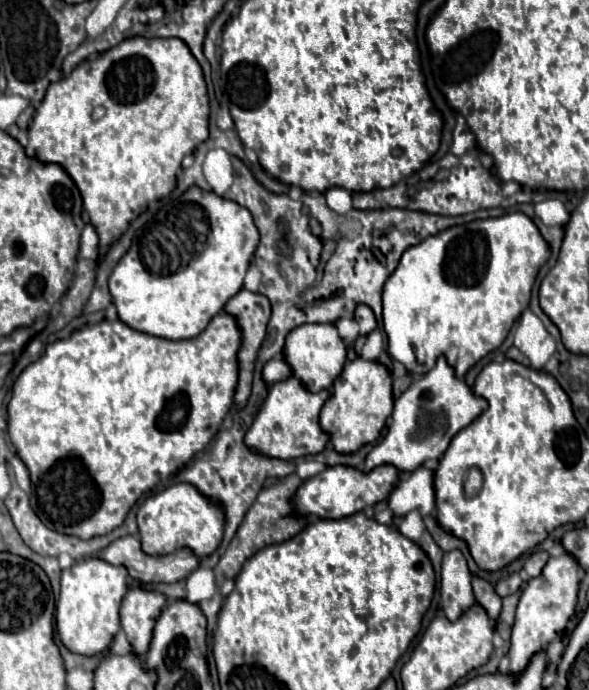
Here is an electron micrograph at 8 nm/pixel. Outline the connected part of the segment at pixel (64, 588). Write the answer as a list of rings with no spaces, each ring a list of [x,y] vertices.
[[[85,557],[73,563],[61,575],[61,597],[57,603],[57,635],[61,643],[77,655],[93,657],[105,651],[117,631],[119,625],[119,605],[127,593],[127,571],[123,567],[107,565],[101,559]]]

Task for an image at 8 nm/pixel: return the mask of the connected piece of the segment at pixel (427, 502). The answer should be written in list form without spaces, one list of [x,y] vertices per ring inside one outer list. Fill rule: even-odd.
[[[419,467],[415,469],[415,473],[401,477],[387,501],[393,517],[403,517],[413,509],[417,509],[423,517],[431,515],[431,511],[435,509],[433,471],[427,467]]]

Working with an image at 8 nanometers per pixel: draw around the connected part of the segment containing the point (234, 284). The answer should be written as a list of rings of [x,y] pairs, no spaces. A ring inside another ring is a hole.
[[[191,187],[171,209],[161,209],[141,231],[145,233],[133,239],[131,249],[109,277],[109,291],[119,319],[135,331],[163,339],[197,337],[207,323],[223,311],[223,305],[243,289],[245,273],[259,245],[259,231],[251,213],[235,205],[235,201]]]

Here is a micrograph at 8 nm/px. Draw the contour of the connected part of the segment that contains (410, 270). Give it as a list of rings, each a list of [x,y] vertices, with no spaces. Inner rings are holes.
[[[525,213],[449,227],[409,247],[383,289],[383,329],[389,339],[387,351],[391,359],[405,365],[409,373],[425,375],[443,353],[455,375],[463,377],[477,361],[505,341],[513,323],[529,305],[527,299],[531,297],[535,277],[547,259],[549,247]]]

